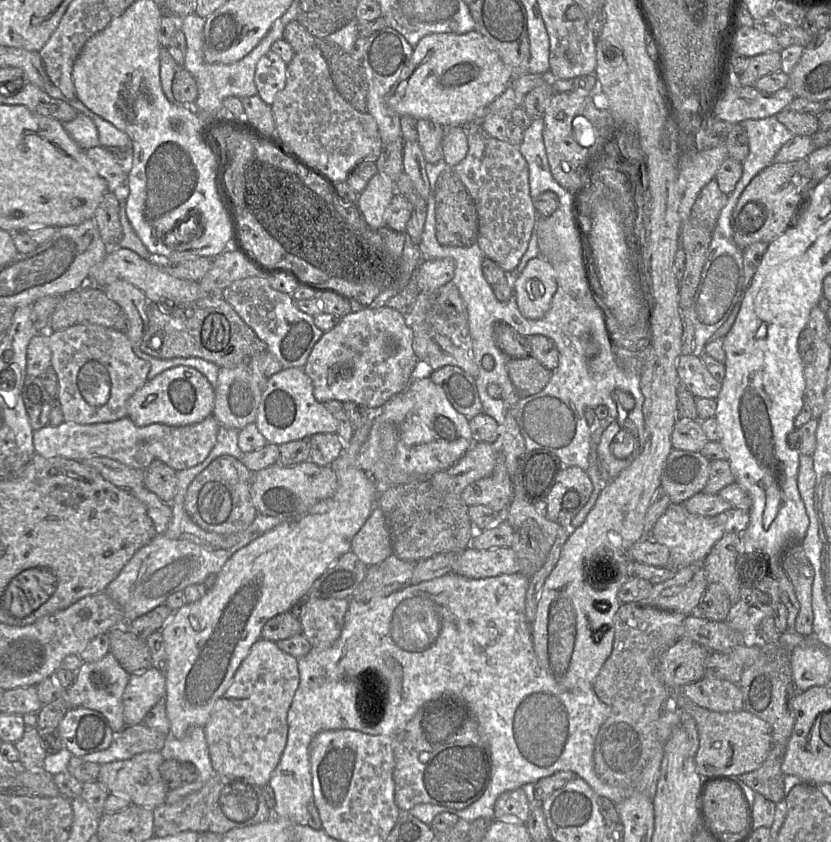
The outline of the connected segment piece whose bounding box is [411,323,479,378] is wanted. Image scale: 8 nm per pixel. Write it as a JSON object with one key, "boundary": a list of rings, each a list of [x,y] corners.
{"boundary":[[[429,323],[411,327],[414,332],[413,350],[418,360],[425,361],[433,370],[452,365],[460,367],[474,378],[478,375],[479,368],[469,351],[439,334]]]}

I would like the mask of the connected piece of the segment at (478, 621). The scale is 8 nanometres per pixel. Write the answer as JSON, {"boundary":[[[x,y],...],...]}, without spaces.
{"boundary":[[[450,572],[450,573],[446,574],[446,575],[441,576],[441,577],[437,577],[437,578],[434,578],[434,579],[428,580],[428,581],[423,581],[423,582],[421,582],[419,584],[404,586],[401,589],[399,589],[399,590],[397,590],[397,591],[387,595],[387,596],[375,598],[375,599],[372,599],[372,600],[370,600],[368,602],[357,602],[357,601],[354,601],[354,600],[350,600],[349,601],[348,610],[347,610],[347,613],[345,615],[344,625],[343,625],[342,632],[341,632],[341,635],[340,635],[339,639],[331,647],[326,648],[326,649],[317,649],[317,648],[313,648],[312,647],[312,650],[307,655],[305,655],[305,656],[303,656],[301,658],[298,658],[299,685],[297,687],[297,690],[295,692],[294,697],[293,697],[293,701],[292,701],[291,706],[290,706],[290,708],[288,710],[288,713],[287,713],[287,724],[288,724],[287,743],[286,743],[285,749],[284,749],[284,751],[283,751],[283,753],[281,755],[279,763],[278,763],[277,767],[275,768],[275,770],[273,771],[273,773],[272,773],[270,779],[269,779],[269,782],[268,782],[268,784],[273,789],[273,792],[274,792],[274,795],[275,795],[275,806],[274,806],[274,808],[272,810],[273,816],[277,817],[277,818],[284,819],[284,820],[290,822],[293,825],[306,825],[307,824],[308,807],[309,807],[309,803],[312,802],[312,800],[313,800],[312,778],[311,778],[311,773],[310,773],[310,744],[311,744],[311,741],[313,740],[313,738],[319,732],[326,731],[326,730],[351,729],[351,730],[359,731],[359,732],[362,732],[362,733],[365,733],[365,734],[369,734],[369,735],[395,736],[406,726],[406,724],[414,717],[414,715],[417,713],[417,711],[426,702],[428,702],[430,700],[433,700],[433,699],[436,699],[436,698],[440,697],[443,694],[453,694],[453,695],[456,695],[468,707],[468,709],[470,710],[470,712],[472,713],[472,715],[476,719],[476,721],[478,723],[478,728],[479,728],[479,730],[481,732],[481,735],[485,739],[485,741],[486,741],[486,743],[487,743],[487,745],[489,747],[489,750],[490,750],[493,773],[492,773],[491,781],[490,781],[490,783],[489,783],[485,793],[481,796],[481,798],[479,798],[477,801],[472,803],[467,808],[464,808],[464,809],[454,809],[452,807],[447,807],[447,806],[442,806],[442,805],[436,805],[436,804],[431,804],[431,803],[423,803],[423,804],[417,804],[410,811],[408,811],[408,813],[410,813],[411,815],[417,817],[422,822],[424,822],[424,823],[426,823],[428,825],[431,825],[434,817],[437,814],[443,813],[443,812],[455,814],[460,819],[465,819],[467,822],[470,822],[470,823],[472,821],[474,821],[475,819],[480,818],[480,817],[485,817],[485,818],[488,818],[490,820],[494,820],[495,819],[494,805],[495,805],[495,802],[496,802],[497,798],[501,794],[503,794],[503,793],[505,793],[507,791],[511,791],[511,790],[520,788],[520,787],[522,787],[523,785],[525,785],[527,783],[536,783],[541,778],[550,776],[550,775],[552,775],[554,773],[561,772],[561,771],[571,771],[571,772],[574,772],[579,778],[585,780],[589,784],[589,786],[599,796],[606,797],[606,798],[608,798],[609,800],[611,800],[615,804],[622,802],[624,799],[628,798],[629,796],[631,796],[633,794],[641,794],[641,793],[634,793],[634,789],[622,789],[622,788],[619,788],[619,787],[610,786],[610,785],[606,784],[605,782],[603,782],[600,779],[600,777],[597,775],[597,773],[595,772],[595,769],[594,769],[594,760],[593,760],[595,740],[596,740],[597,734],[598,734],[598,732],[599,732],[599,730],[601,728],[601,725],[605,722],[605,720],[608,718],[608,716],[610,714],[610,709],[609,709],[609,707],[605,703],[603,703],[598,698],[598,696],[593,691],[593,689],[572,689],[572,690],[568,690],[568,689],[563,688],[562,686],[560,686],[557,683],[557,681],[554,679],[554,677],[551,674],[549,674],[541,666],[541,664],[539,663],[538,658],[537,658],[536,653],[535,653],[533,641],[532,641],[532,629],[531,629],[531,625],[528,623],[527,618],[526,618],[526,593],[527,593],[527,590],[529,588],[529,585],[530,585],[530,579],[527,578],[525,575],[523,575],[521,573],[502,574],[500,576],[483,578],[483,579],[472,579],[472,578],[467,578],[467,577],[461,576],[459,574]]]}

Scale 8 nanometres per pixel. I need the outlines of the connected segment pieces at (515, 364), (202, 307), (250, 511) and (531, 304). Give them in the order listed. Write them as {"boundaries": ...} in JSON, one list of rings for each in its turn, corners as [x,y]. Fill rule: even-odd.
{"boundaries":[[[[531,356],[510,359],[507,372],[520,398],[541,392],[552,376],[551,370]]],[[[210,294],[188,303],[148,302],[145,306],[148,327],[139,349],[157,359],[201,358],[219,368],[234,368],[255,354],[267,351],[267,345],[236,313],[220,294]]],[[[222,455],[201,471],[187,488],[184,509],[203,530],[231,535],[247,529],[258,512],[251,497],[253,473],[240,460]]],[[[543,257],[530,260],[514,284],[514,295],[521,314],[532,320],[542,318],[558,289],[556,272]]]]}

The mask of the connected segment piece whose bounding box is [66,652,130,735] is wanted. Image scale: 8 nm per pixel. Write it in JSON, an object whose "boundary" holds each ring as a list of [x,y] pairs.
{"boundary":[[[109,652],[96,662],[83,662],[76,672],[76,679],[66,690],[66,702],[70,708],[87,708],[101,713],[115,735],[121,733],[126,723],[123,716],[122,696],[130,675]]]}

